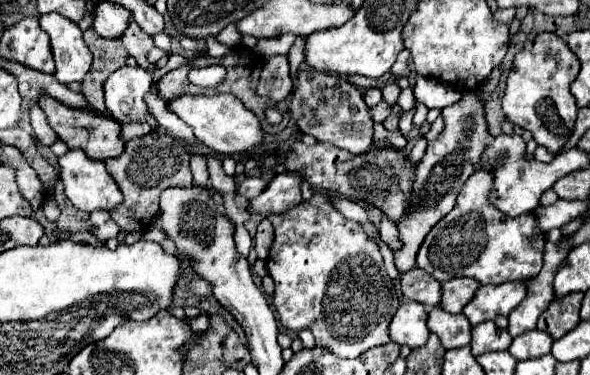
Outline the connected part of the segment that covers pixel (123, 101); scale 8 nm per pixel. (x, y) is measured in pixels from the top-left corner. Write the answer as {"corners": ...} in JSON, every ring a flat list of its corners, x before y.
{"corners":[[121,67,109,75,105,81,105,107,107,113,123,123,133,121,149,121,153,130,157,129,157,121,149,115,145,105,145,93,151,91,153,73,143,67]]}

